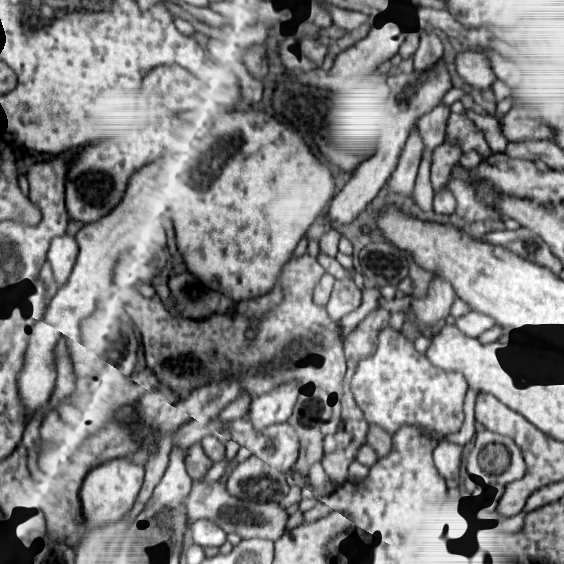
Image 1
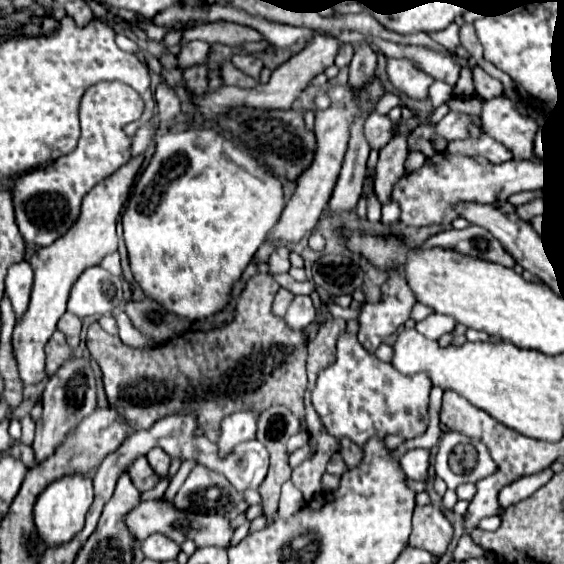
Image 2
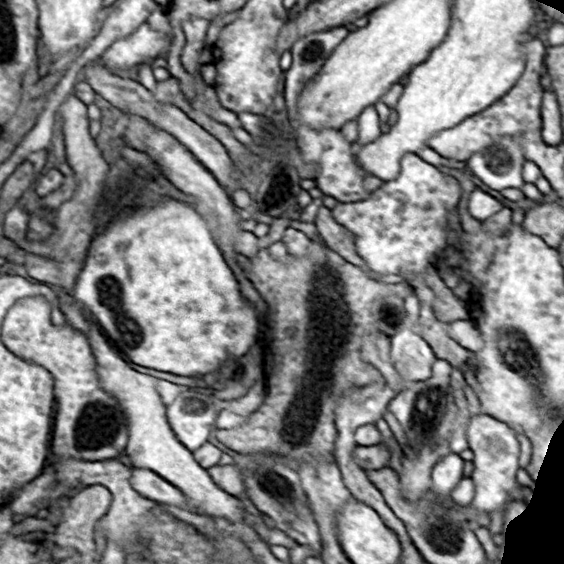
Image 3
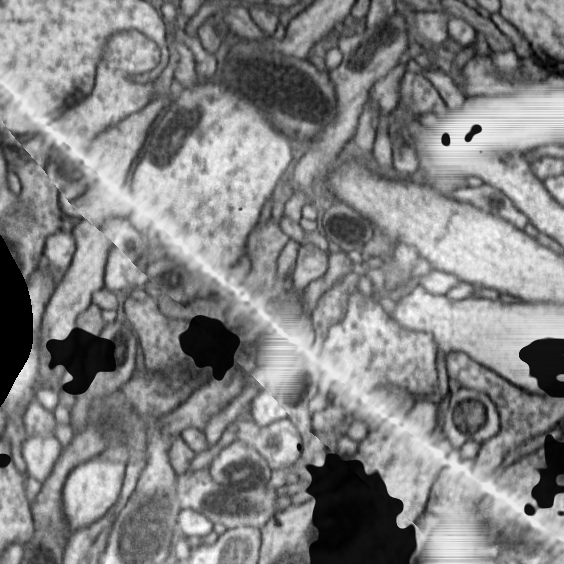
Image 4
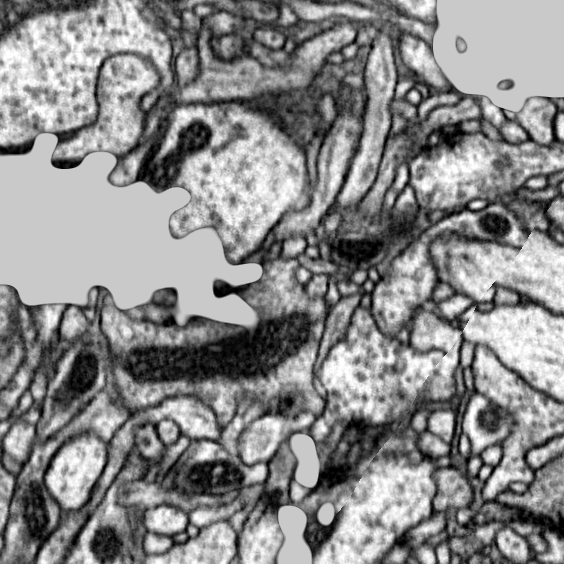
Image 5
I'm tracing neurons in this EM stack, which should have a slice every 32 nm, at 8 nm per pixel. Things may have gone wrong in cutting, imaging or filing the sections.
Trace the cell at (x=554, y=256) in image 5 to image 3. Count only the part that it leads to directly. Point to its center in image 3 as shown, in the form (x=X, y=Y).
(x=356, y=74)

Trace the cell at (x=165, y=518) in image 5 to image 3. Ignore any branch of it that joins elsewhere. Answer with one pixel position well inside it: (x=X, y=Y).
(x=446, y=474)

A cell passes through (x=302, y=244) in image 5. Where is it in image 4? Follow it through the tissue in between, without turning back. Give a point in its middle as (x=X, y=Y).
(x=294, y=206)

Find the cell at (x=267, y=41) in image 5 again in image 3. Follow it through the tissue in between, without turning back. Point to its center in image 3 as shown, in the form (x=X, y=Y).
(x=46, y=183)

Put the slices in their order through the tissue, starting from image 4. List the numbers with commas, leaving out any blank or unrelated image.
4, 1, 2, 3, 5

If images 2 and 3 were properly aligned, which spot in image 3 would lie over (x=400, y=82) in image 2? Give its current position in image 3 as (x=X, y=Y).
(x=132, y=52)

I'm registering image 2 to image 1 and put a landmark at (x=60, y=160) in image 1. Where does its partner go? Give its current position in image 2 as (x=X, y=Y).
(x=10, y=186)

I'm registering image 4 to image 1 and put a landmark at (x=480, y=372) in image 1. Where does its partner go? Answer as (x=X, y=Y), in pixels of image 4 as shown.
(x=450, y=330)

